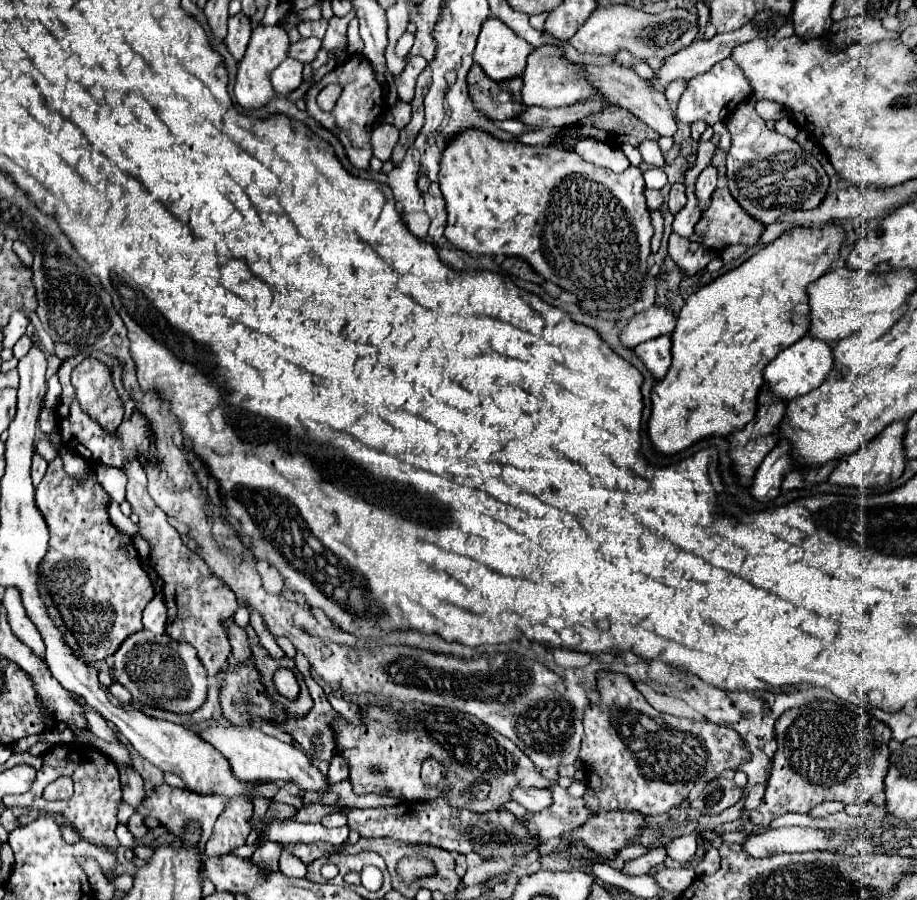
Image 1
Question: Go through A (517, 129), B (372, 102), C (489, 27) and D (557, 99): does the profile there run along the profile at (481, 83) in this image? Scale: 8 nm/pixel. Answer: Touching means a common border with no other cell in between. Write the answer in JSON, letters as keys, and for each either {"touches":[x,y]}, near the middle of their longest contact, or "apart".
{"A":{"touches":[504,119]},"B":"apart","C":{"touches":[492,79]},"D":{"touches":[520,92]}}

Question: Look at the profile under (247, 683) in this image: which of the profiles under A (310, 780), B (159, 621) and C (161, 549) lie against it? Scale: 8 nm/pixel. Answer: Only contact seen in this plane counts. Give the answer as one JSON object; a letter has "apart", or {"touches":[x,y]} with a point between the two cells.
{"A":{"touches":[236,725]},"B":"apart","C":{"touches":[225,668]}}

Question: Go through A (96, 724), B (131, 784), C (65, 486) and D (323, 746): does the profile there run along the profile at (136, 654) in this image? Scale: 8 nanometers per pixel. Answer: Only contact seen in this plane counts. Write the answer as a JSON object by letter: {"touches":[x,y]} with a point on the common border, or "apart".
{"A":"apart","B":"apart","C":{"touches":[124,639]},"D":"apart"}

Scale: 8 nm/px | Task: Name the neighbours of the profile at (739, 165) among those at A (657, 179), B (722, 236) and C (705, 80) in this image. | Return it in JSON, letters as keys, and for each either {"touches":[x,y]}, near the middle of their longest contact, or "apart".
{"A":"apart","B":{"touches":[743,208]},"C":{"touches":[736,107]}}

